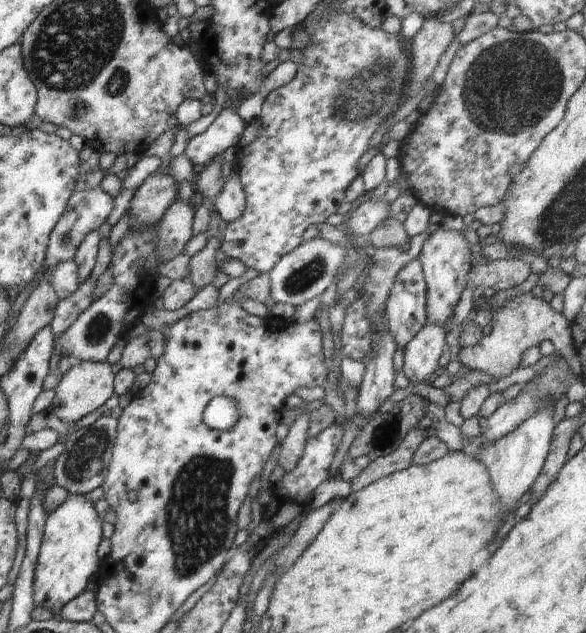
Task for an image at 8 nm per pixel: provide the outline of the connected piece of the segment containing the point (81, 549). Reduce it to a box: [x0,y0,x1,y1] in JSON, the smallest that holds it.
[33,494,104,614]

